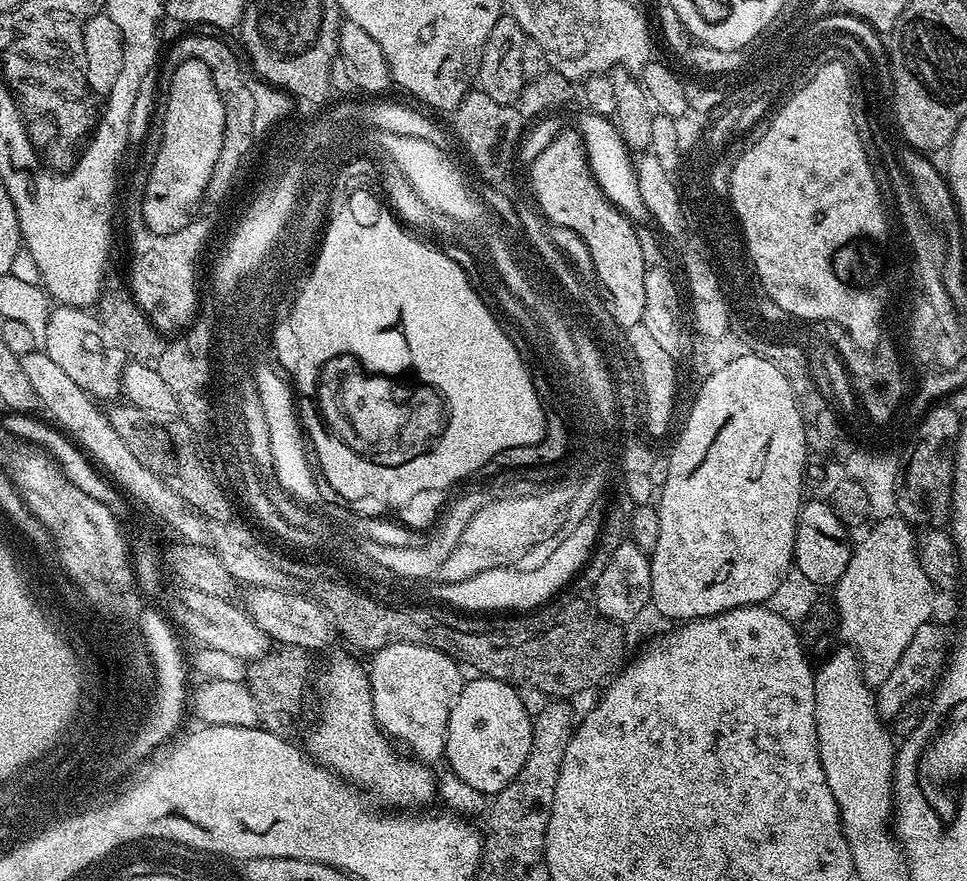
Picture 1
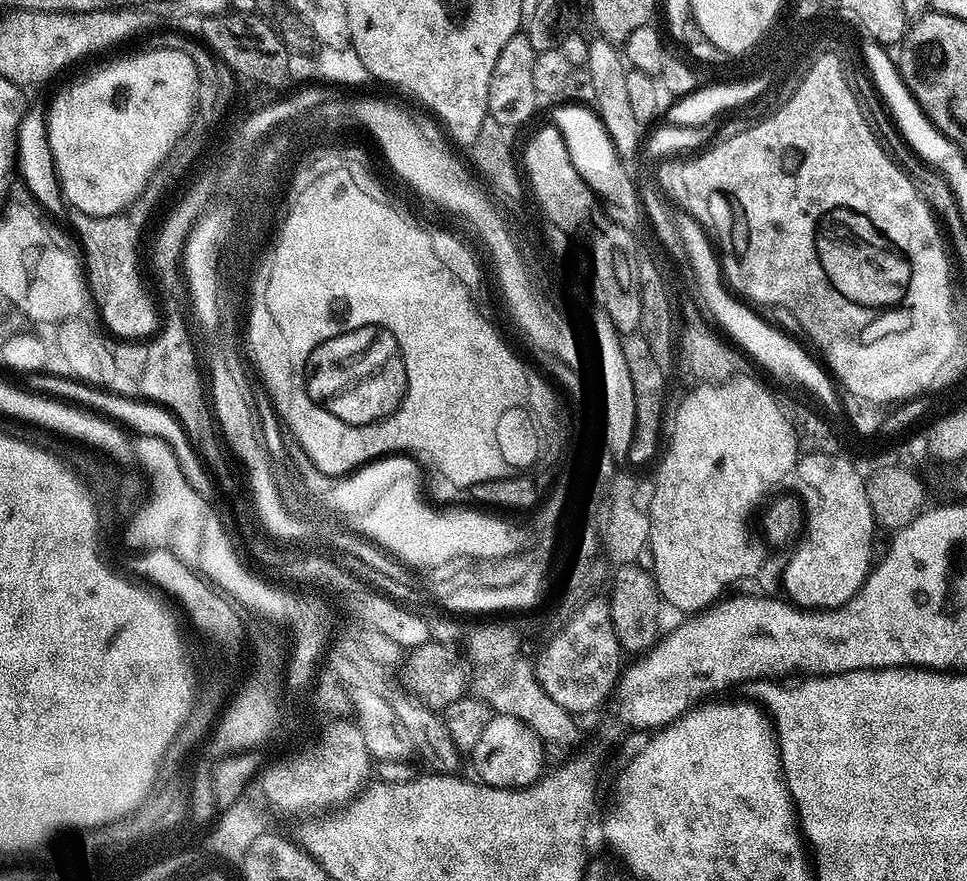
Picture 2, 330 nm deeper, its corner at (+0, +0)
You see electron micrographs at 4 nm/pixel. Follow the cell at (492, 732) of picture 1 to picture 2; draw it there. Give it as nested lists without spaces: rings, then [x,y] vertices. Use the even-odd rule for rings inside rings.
[[[493,714],[487,723],[482,738],[470,753],[475,775],[483,783],[495,788],[525,788],[539,780],[546,768],[545,741],[533,728],[518,718]]]

